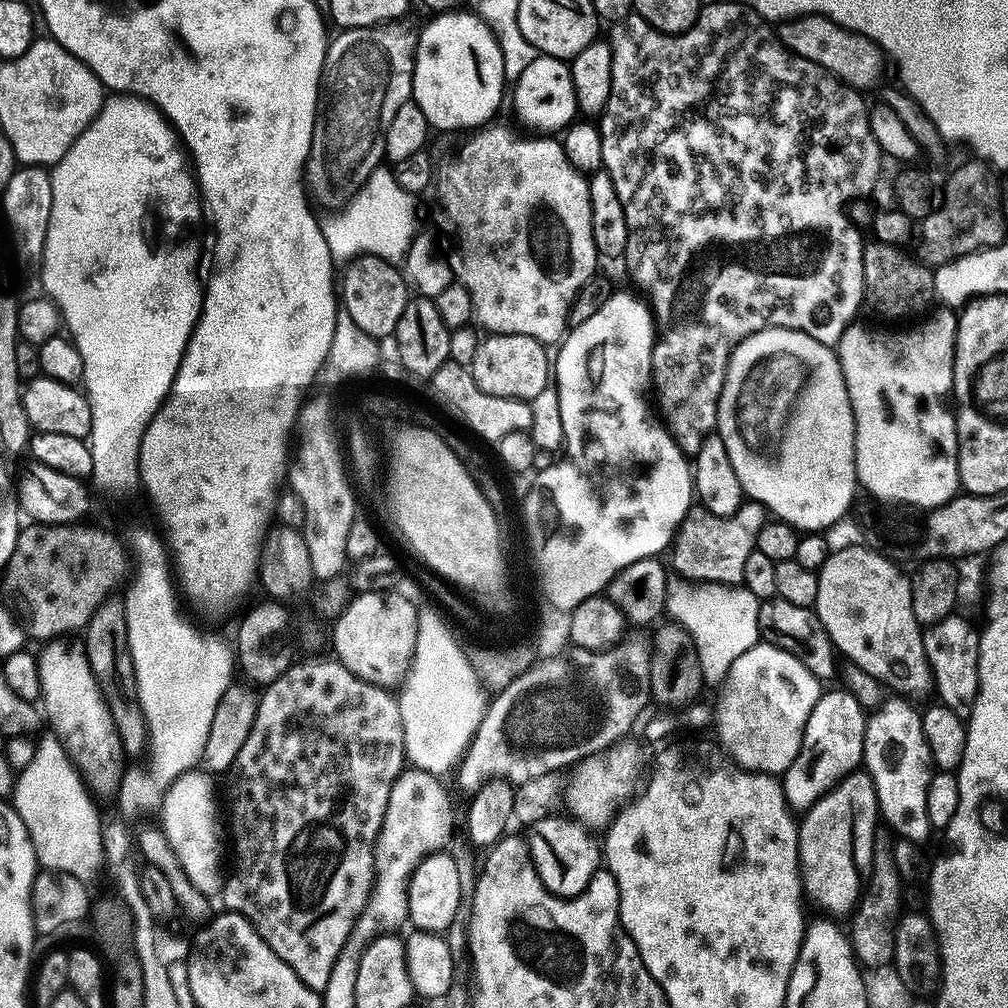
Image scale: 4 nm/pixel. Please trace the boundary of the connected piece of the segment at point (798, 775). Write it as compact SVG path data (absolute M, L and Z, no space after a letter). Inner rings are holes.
M825 691L806 722L798 758L782 774L784 796L789 809L807 810L845 776L861 767L866 709L846 691Z

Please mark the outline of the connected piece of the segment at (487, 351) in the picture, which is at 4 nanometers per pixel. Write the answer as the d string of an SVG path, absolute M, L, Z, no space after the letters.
M488 334L481 339L470 371L474 382L494 398L514 398L531 402L550 387L550 352L541 342L526 334Z

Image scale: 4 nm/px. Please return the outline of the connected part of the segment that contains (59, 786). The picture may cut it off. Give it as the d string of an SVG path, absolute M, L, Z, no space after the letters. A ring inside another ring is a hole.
M43 733L35 745L36 752L30 765L16 777L10 802L27 828L36 861L43 869L68 873L85 882L91 881L90 878L104 860L103 827L93 804L95 801L55 735Z

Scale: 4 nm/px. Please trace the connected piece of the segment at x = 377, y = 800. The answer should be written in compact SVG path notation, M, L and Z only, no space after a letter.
M335 658L329 660L304 660L301 664L293 663L291 667L281 674L275 681L267 685L259 693L260 701L258 702L258 710L254 714L254 726L250 726L250 734L246 734L246 742L242 742L242 750L238 750L238 758L232 763L230 775L232 781L228 784L228 808L232 811L232 844L230 840L230 852L236 855L236 865L233 866L232 872L225 879L222 889L223 907L230 912L242 914L245 918L254 925L257 934L260 935L265 942L270 946L270 950L274 950L274 954L278 954L278 958L282 958L282 962L286 962L286 966L290 966L290 970L294 970L294 974L298 974L298 978L306 986L310 986L318 993L323 993L326 982L330 982L330 970L334 970L334 962L338 958L338 954L342 950L342 946L346 946L346 938L350 938L352 928L356 924L357 918L362 914L362 910L368 904L368 895L372 892L372 849L374 847L374 838L380 833L382 826L382 818L386 814L386 802L390 798L390 790L392 784L396 781L396 777L406 768L406 753L404 751L404 727L402 726L402 718L400 717L400 705L395 695L391 696L391 691L382 689L377 684L371 684L365 680L357 678L345 664L340 663Z

